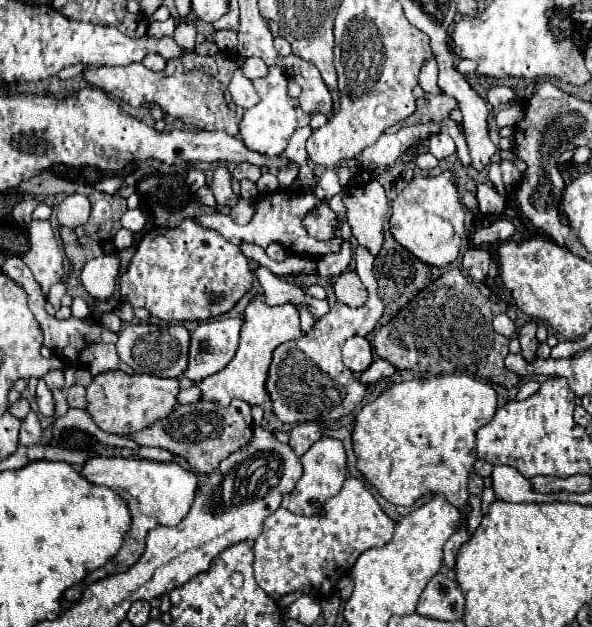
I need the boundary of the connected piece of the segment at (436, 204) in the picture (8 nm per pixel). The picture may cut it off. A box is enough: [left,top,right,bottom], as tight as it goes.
[390,171,464,267]

